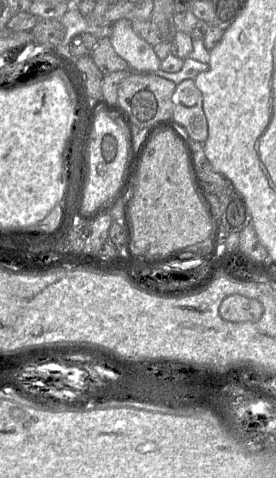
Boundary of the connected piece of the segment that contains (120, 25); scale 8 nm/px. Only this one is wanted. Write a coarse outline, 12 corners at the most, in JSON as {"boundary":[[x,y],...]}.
{"boundary":[[130,20],[113,23],[110,42],[129,70],[154,73],[161,60]]}

